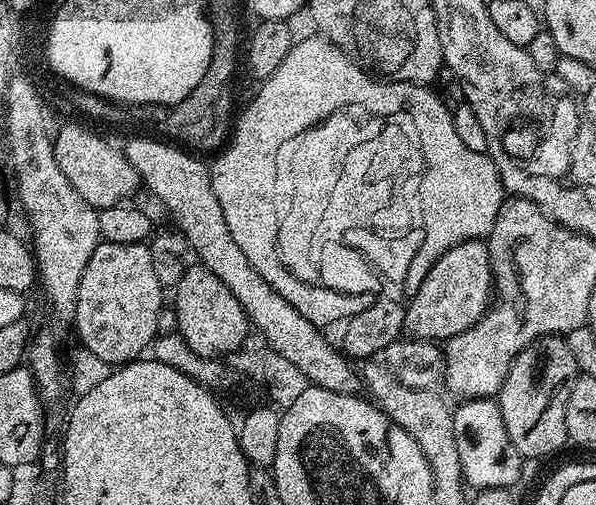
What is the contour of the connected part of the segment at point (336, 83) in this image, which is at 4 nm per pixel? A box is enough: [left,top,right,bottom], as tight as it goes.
[211,36,507,327]

